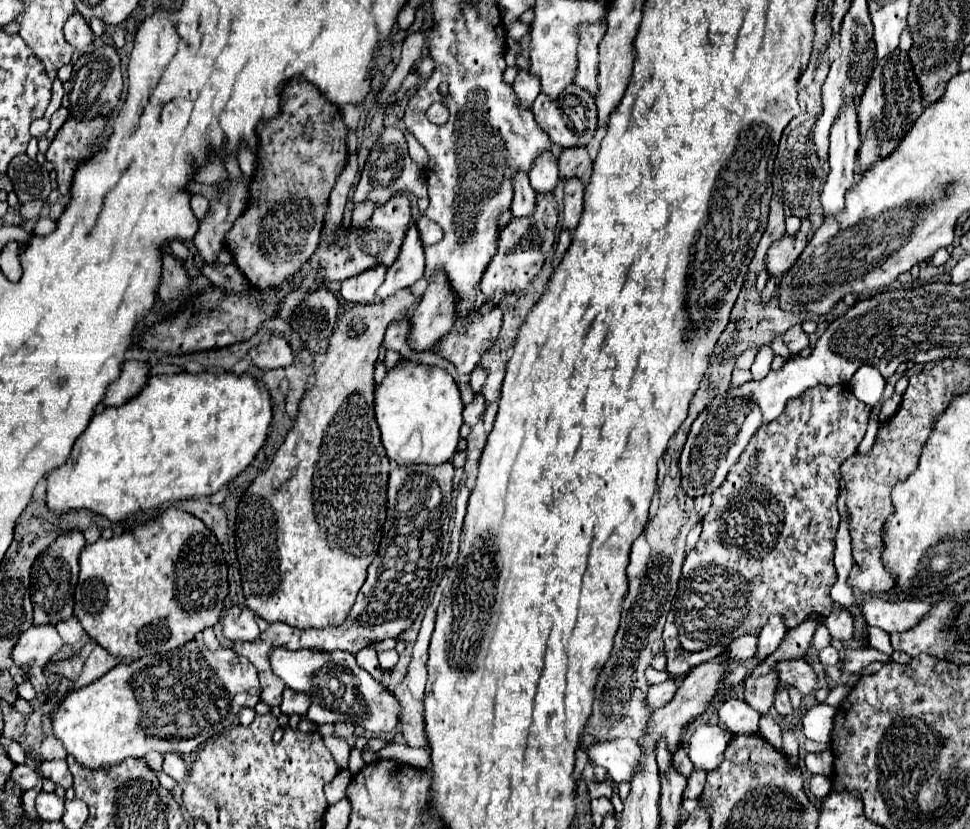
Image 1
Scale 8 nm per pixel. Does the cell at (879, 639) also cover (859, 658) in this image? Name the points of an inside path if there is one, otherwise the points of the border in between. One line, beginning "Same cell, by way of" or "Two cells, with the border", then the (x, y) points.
Two cells, with the border (866, 645), (873, 647), (874, 649), (877, 649), (877, 651), (881, 651), (881, 653), (885, 653), (885, 655), (889, 657)

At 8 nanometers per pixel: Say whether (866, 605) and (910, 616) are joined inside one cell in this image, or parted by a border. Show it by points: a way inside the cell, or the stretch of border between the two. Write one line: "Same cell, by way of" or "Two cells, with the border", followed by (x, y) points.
Same cell, by way of (888, 609)

